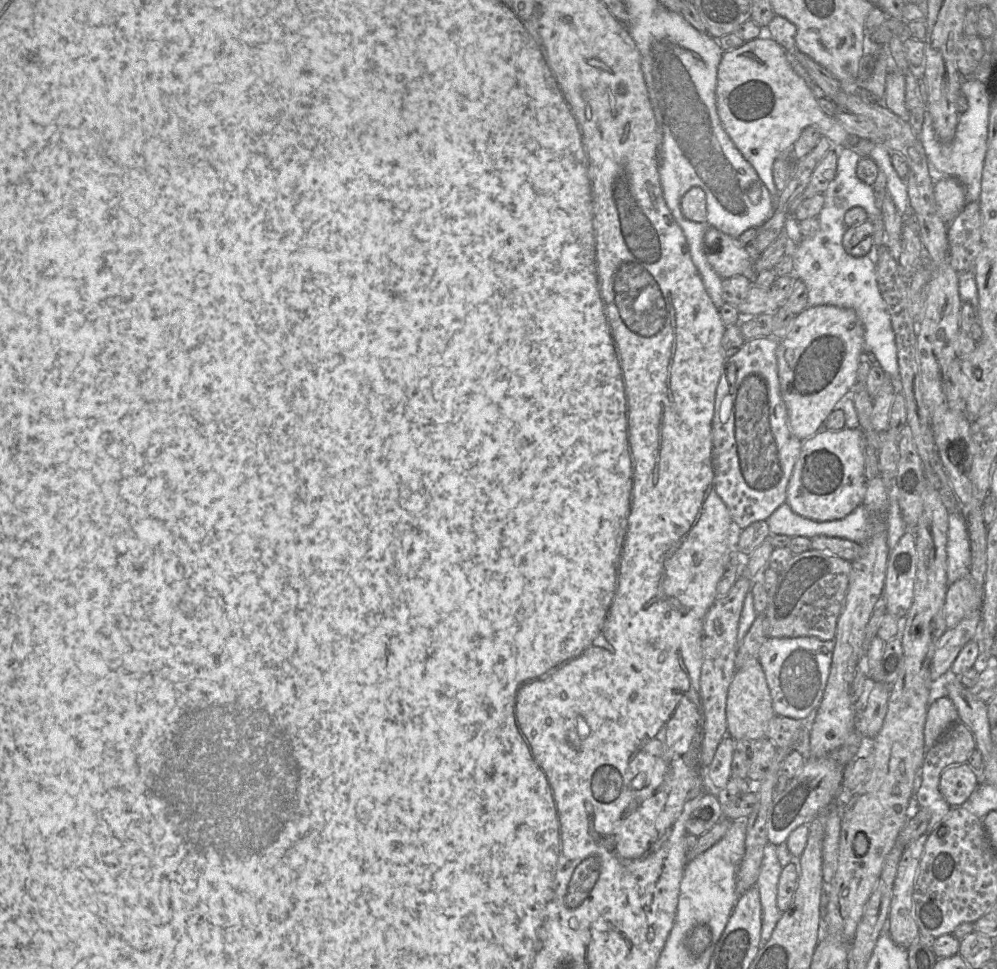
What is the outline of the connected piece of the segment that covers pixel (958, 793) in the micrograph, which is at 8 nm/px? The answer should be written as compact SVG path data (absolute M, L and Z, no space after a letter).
M968 763L952 765L940 778L940 792L951 807L962 806L974 793L979 777Z

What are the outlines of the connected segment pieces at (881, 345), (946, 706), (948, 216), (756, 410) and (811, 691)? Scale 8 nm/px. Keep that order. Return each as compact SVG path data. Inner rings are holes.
M849 147L839 149L836 176L823 193L824 205L817 216L819 221L818 231L812 237L803 237L799 244L795 244L788 239L785 246L785 254L790 255L793 259L793 278L802 280L807 288L808 307L831 305L853 310L864 329L864 350L875 356L878 366L883 369L888 378L899 378L895 335L891 326L887 305L878 288L875 264L868 255L859 258L849 255L842 245L843 235L847 229L844 223L844 216L849 209L862 207L868 214L868 220L870 221L877 221L879 218L877 215L880 216L880 208L878 207L873 187L862 182L857 177L856 168L860 158L861 156Z
M943 697L934 701L928 709L924 729L926 749L931 749L949 727L958 720L957 709L950 698Z
M943 176L934 182L933 192L941 219L950 224L967 204L963 186L957 179Z
M773 337L767 338L755 338L746 341L741 349L733 356L727 358L725 367L719 379L719 383L716 388L715 400L714 400L714 415L712 419L712 452L711 461L714 471L714 486L715 491L722 502L728 509L732 521L741 529L744 529L757 521L766 521L767 518L783 503L786 503L786 493L789 479L791 477L794 464L801 452L802 442L796 438L789 429L788 424L788 412L784 404L780 391L780 382L778 377L778 365L776 351L779 345L779 340ZM726 397L731 397L731 407L729 409L729 418L725 423L720 422L720 407L722 400Z
M816 637L768 638L758 661L764 671L776 715L808 721L819 708L827 686L835 642Z

